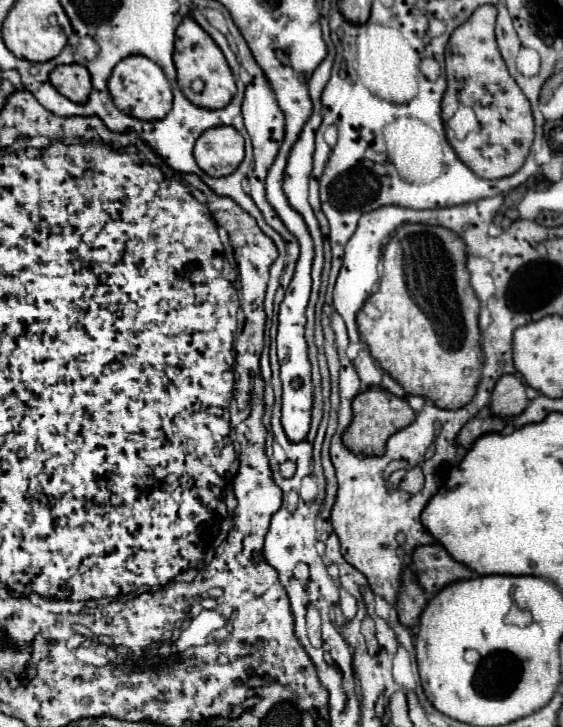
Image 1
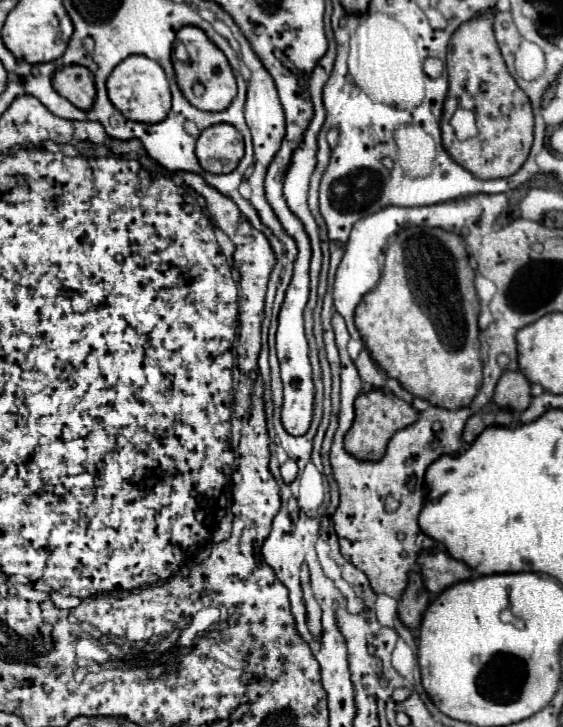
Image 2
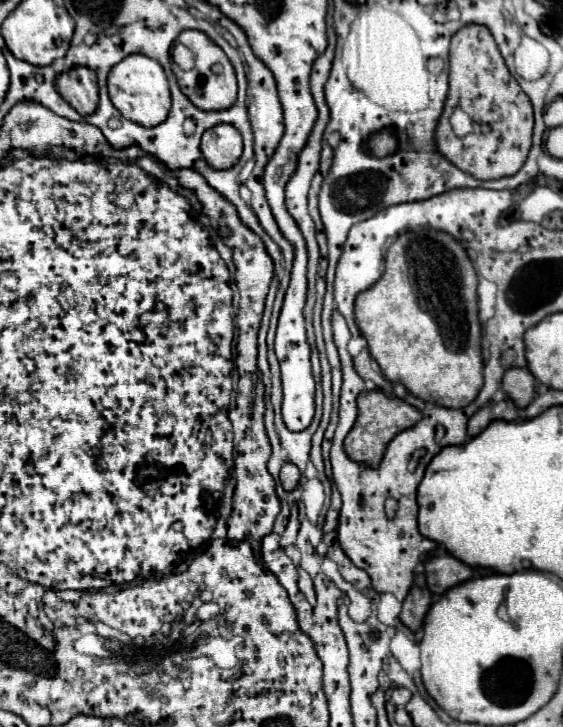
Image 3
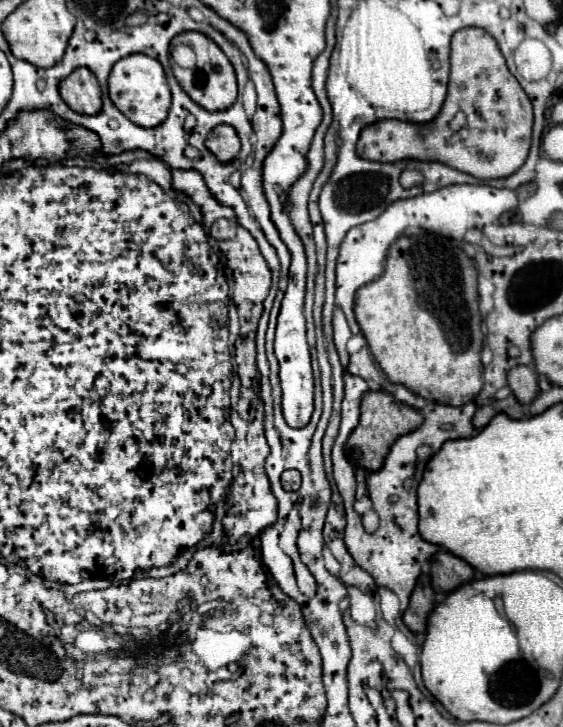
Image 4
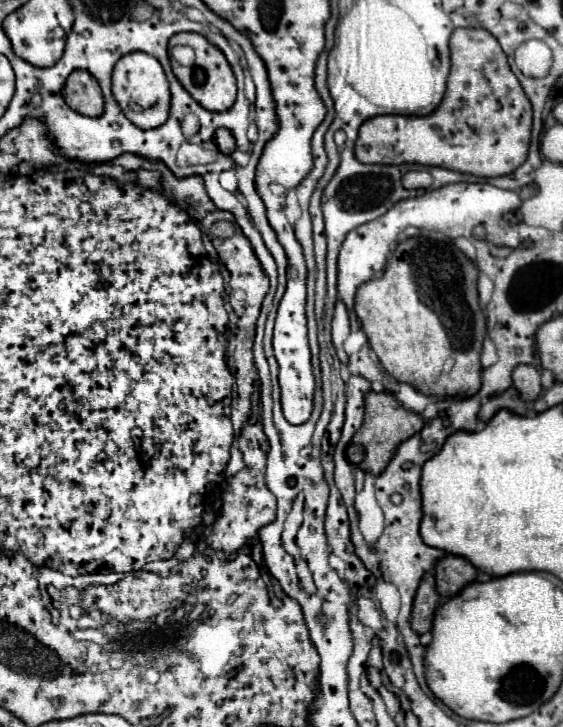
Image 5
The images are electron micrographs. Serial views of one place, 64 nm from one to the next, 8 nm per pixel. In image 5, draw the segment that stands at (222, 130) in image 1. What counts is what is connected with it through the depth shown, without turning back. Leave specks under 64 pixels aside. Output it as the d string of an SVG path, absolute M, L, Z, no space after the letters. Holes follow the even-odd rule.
M220 128L220 130L216 132L216 144L218 144L218 148L220 148L224 154L232 154L232 152L236 150L236 144L234 144L234 140L232 140L232 134L230 134L226 128Z

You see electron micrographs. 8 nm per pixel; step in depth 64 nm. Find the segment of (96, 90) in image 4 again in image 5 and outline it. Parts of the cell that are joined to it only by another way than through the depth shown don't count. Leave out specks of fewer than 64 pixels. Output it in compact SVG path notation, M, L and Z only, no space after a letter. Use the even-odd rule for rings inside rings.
M76 70L68 76L64 86L64 100L72 110L84 116L96 118L96 116L102 116L104 112L102 90L96 78L86 70Z

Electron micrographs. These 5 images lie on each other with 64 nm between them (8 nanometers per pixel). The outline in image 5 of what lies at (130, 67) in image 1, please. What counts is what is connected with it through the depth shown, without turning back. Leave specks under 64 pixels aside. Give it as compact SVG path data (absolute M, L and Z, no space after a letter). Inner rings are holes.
M130 52L116 62L112 74L112 94L120 104L124 116L142 130L158 128L168 120L168 108L170 108L168 80L164 76L160 62L146 52Z

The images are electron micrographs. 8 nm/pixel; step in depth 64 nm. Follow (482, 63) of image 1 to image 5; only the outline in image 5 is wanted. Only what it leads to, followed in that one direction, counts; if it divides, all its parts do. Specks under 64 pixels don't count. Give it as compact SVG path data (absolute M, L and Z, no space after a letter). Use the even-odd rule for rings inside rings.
M456 28L450 36L450 50L452 50L452 70L448 76L448 84L446 84L446 94L444 100L440 102L440 106L428 114L428 116L398 116L398 114L384 114L384 116L374 116L368 118L358 132L358 140L356 140L356 158L364 164L424 164L424 166L440 166L440 168L448 168L448 170L456 170L456 172L466 172L466 174L474 174L474 176L482 176L482 178L494 178L494 176L504 176L514 172L528 154L528 144L530 144L530 128L532 128L532 106L530 100L526 98L518 78L512 74L510 66L508 66L508 58L502 52L498 40L484 28Z

